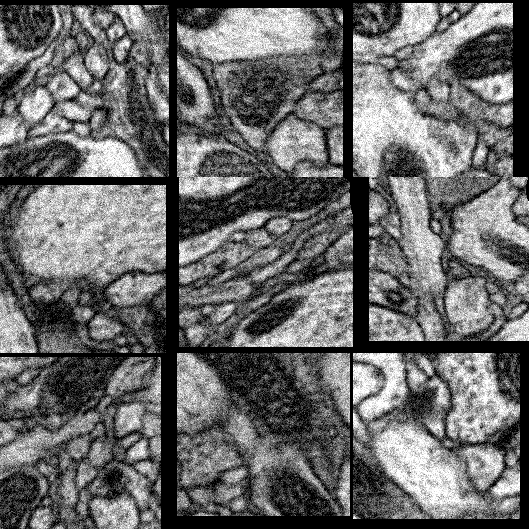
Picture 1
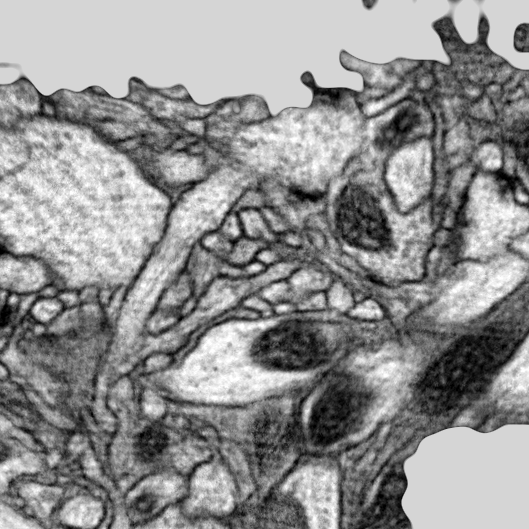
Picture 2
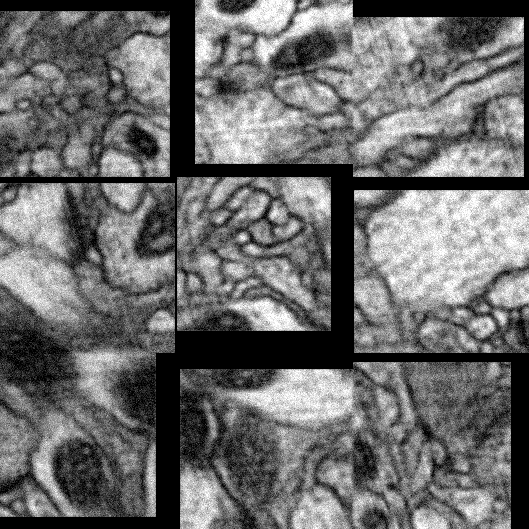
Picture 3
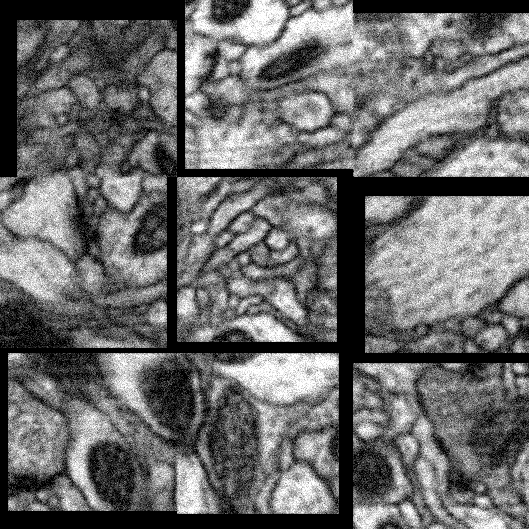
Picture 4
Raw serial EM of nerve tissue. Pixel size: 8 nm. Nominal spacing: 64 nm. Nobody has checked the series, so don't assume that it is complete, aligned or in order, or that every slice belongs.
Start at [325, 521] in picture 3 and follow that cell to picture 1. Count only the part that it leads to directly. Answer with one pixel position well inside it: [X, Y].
[296, 139]

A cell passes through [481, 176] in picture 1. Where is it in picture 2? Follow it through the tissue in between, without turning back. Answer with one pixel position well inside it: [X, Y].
[178, 167]

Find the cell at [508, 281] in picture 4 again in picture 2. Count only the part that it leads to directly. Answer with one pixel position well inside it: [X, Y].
[57, 190]

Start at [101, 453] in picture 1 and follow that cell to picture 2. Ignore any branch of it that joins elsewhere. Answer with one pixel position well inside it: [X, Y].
[452, 107]

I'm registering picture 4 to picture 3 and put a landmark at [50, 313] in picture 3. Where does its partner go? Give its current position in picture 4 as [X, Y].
[51, 304]

